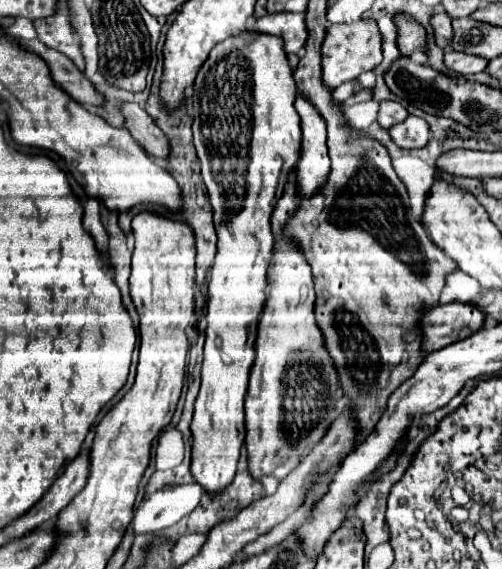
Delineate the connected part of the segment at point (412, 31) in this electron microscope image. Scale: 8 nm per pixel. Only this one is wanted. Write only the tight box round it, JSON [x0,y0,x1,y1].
[397,18,425,56]

